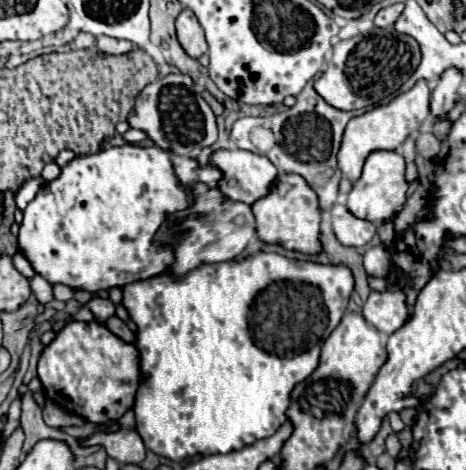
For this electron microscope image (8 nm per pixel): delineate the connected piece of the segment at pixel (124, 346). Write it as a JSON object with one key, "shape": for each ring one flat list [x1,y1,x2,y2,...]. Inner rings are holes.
{"shape":[[69,321,43,349,37,365,45,397,89,423,119,419,133,407,139,385,137,349,97,321]]}

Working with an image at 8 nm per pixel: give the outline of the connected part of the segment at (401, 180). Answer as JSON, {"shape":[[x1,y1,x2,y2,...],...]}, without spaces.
{"shape":[[377,151,367,157,361,177,353,183,353,189,347,195,345,207,359,219,385,221,403,209,407,187,409,183,405,181,405,157,397,151]]}

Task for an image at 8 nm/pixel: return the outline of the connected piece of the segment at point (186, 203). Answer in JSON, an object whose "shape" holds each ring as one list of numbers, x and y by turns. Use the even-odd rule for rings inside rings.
{"shape":[[125,143,121,147,103,147,93,155,75,155,65,167,61,167,61,175,45,183,23,211,23,225,17,237,19,249,43,279,51,285,67,285,73,291,83,289,97,293,157,277,173,265,175,253,173,243,157,245,153,235,169,215,193,205,193,197,187,187,195,177,207,177,209,171,211,165,201,167,191,157,163,151,155,145,139,147]]}

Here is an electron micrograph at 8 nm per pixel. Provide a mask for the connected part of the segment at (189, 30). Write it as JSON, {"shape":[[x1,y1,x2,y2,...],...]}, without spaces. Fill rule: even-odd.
{"shape":[[191,9,181,11,181,15,175,21,175,29,177,29,177,39,189,57,197,59,207,51,205,33]]}

